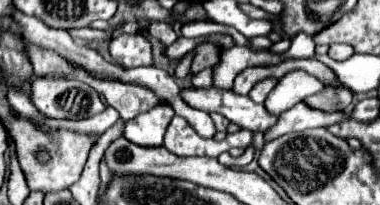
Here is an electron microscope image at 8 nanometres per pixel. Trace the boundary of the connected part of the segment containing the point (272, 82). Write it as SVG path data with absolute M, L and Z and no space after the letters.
M270 76L270 78L266 78L266 80L260 80L260 82L250 90L248 96L250 96L256 104L264 104L266 96L270 94L270 90L272 90L276 84L278 84L278 78L274 78L274 76Z

